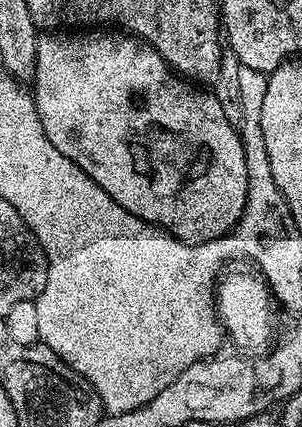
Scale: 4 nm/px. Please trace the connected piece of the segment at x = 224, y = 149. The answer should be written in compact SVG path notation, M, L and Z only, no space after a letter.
M45 31L37 38L31 92L33 106L36 107L39 119L43 123L43 131L47 131L47 139L51 139L51 143L55 143L55 147L63 151L67 159L77 162L78 167L88 177L95 179L95 183L99 183L99 187L103 187L103 191L107 191L111 199L115 199L115 203L119 203L124 209L131 211L131 215L143 219L148 225L156 225L173 237L186 241L188 245L198 245L207 243L211 239L219 239L237 226L245 213L247 203L247 183L249 182L247 164L238 126L230 123L223 107L219 107L219 101L213 97L212 92L205 90L204 93L201 90L204 88L175 75L174 70L170 69L169 64L154 51L153 46L145 44L136 35L126 35L121 31L65 32L69 31Z

